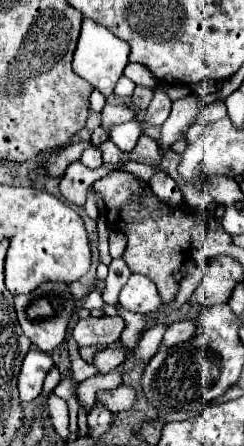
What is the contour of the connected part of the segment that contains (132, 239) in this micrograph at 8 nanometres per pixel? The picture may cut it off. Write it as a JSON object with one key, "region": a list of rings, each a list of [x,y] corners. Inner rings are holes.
{"region":[[[113,172],[95,182],[95,190],[105,198],[109,212],[109,226],[127,236],[127,248],[123,252],[123,260],[127,262],[131,272],[145,274],[151,278],[159,290],[163,304],[171,304],[179,290],[179,282],[175,280],[175,272],[181,270],[185,262],[185,252],[191,244],[191,226],[193,214],[189,208],[171,208],[157,200],[147,182],[137,180],[129,172]],[[141,206],[157,206],[157,208],[141,208]]]}

